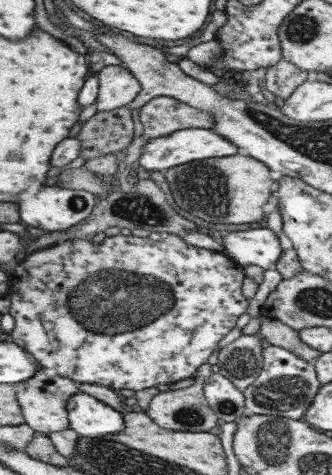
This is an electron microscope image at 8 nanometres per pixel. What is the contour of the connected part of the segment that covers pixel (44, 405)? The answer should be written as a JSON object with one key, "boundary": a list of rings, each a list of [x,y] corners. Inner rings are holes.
{"boundary":[[[40,367],[32,378],[19,382],[16,387],[26,422],[38,433],[49,435],[51,432],[66,431],[71,428],[68,406],[71,396],[78,392],[75,380],[60,376],[53,369]]]}

